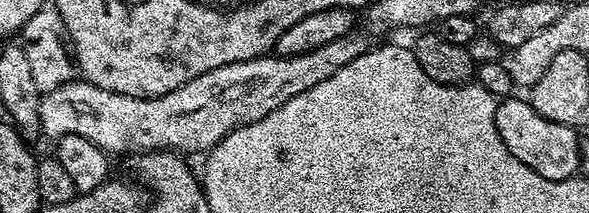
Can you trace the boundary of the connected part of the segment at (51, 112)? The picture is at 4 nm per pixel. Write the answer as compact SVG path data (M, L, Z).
M354 30L343 38L335 38L335 42L327 42L327 46L319 46L315 50L307 50L307 54L294 56L278 56L266 54L257 56L247 62L235 62L227 66L219 66L207 74L199 74L191 82L179 86L166 96L156 96L153 100L140 100L123 94L115 94L111 90L103 90L99 86L81 78L72 84L65 84L57 92L48 93L41 101L41 130L46 137L56 138L67 134L79 134L95 146L99 146L106 154L113 154L116 148L125 152L140 154L154 146L164 146L178 154L189 152L208 153L228 132L234 132L245 124L254 124L271 114L279 106L283 106L295 94L303 94L303 90L311 90L311 86L319 86L323 78L331 78L335 70L343 70L347 62L355 62L364 52L369 51L371 41L368 31Z

